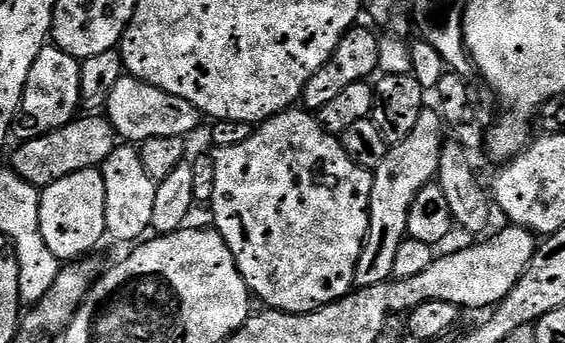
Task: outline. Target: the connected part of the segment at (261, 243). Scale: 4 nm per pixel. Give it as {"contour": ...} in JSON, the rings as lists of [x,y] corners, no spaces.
{"contour":[[[292,108],[283,111],[282,114],[274,114],[272,118],[262,123],[251,135],[245,144],[237,144],[233,148],[218,148],[213,154],[215,160],[215,175],[213,176],[213,196],[209,203],[211,214],[215,217],[214,229],[225,240],[229,252],[233,252],[237,268],[241,276],[247,282],[247,289],[251,291],[256,299],[259,298],[270,309],[284,310],[286,314],[312,314],[322,306],[333,304],[341,300],[346,294],[356,289],[355,273],[357,272],[357,262],[363,251],[363,241],[367,238],[370,230],[369,224],[369,204],[371,203],[371,193],[373,192],[372,171],[366,170],[361,164],[357,164],[345,152],[342,141],[336,135],[330,134],[314,113],[302,108]]]}

